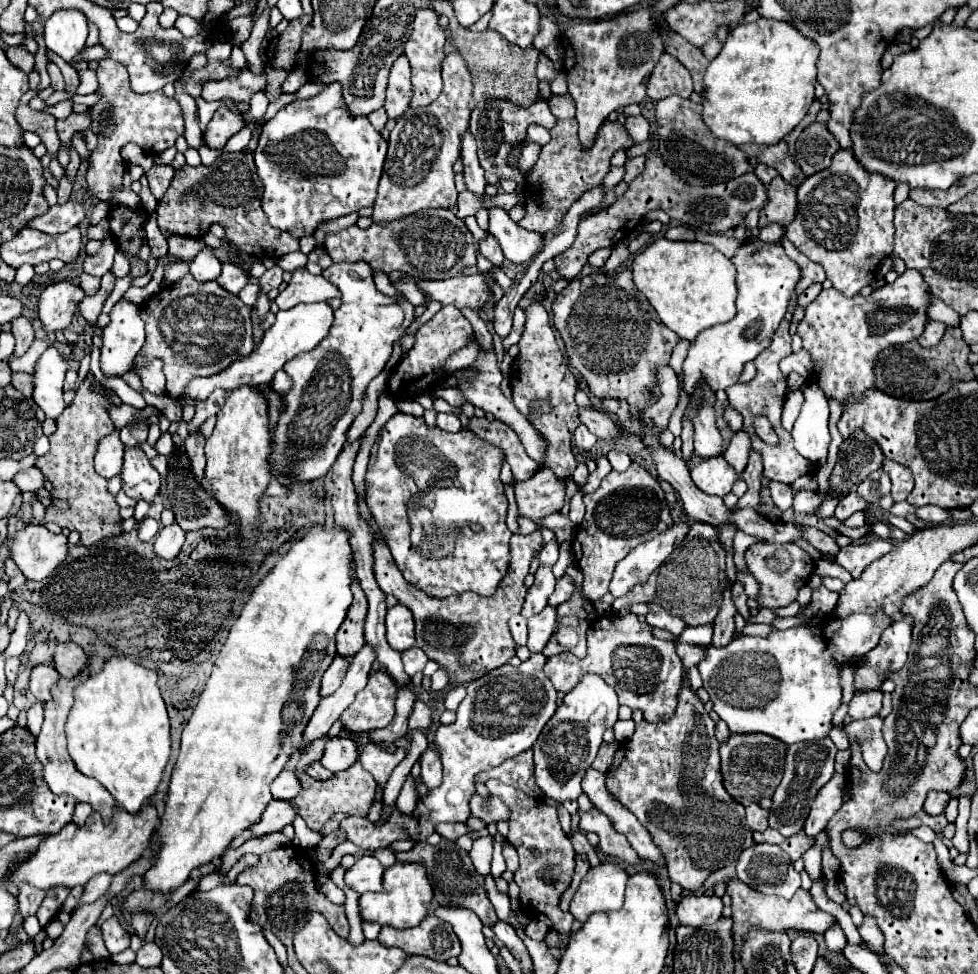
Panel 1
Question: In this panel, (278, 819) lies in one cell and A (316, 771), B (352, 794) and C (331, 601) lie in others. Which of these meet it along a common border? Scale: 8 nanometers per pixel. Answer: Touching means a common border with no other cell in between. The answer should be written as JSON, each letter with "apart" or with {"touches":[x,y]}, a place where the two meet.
{"A":"apart","B":{"touches":[293,807]},"C":{"touches":[260,815]}}

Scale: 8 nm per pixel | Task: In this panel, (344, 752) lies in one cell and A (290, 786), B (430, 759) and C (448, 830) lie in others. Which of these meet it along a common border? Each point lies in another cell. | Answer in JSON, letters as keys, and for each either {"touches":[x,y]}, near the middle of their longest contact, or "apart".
{"A":"apart","B":"apart","C":"apart"}

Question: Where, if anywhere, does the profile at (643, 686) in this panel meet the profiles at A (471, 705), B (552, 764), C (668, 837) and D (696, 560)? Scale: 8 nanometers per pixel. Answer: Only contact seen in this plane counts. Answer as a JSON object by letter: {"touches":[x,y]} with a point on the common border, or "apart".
{"A":{"touches":[548,677]},"B":{"touches":[602,680]},"C":{"touches":[674,709]},"D":{"touches":[621,614]}}

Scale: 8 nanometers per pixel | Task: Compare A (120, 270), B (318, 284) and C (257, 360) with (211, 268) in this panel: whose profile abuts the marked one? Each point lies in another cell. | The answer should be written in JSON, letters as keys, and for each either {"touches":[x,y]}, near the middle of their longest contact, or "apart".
{"A":"apart","B":"apart","C":"apart"}

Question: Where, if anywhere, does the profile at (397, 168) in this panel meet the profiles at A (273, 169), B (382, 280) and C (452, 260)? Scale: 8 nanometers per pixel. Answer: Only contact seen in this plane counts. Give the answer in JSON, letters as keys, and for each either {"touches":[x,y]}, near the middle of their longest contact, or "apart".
{"A":{"touches":[380,173]},"B":"apart","C":{"touches":[412,212]}}

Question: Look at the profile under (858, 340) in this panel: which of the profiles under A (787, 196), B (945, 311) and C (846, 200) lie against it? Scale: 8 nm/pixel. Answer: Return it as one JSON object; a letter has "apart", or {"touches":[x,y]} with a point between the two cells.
{"A":"apart","B":{"touches":[929,307]},"C":{"touches":[844,294]}}

